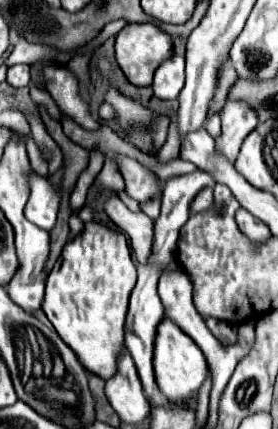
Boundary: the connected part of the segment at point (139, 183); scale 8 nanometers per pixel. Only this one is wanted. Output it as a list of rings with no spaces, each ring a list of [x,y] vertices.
[[[113,154],[113,158],[117,160],[117,164],[125,176],[125,190],[131,198],[135,198],[137,202],[145,202],[159,194],[157,176],[149,168],[145,168],[137,160],[121,156],[121,154]]]

